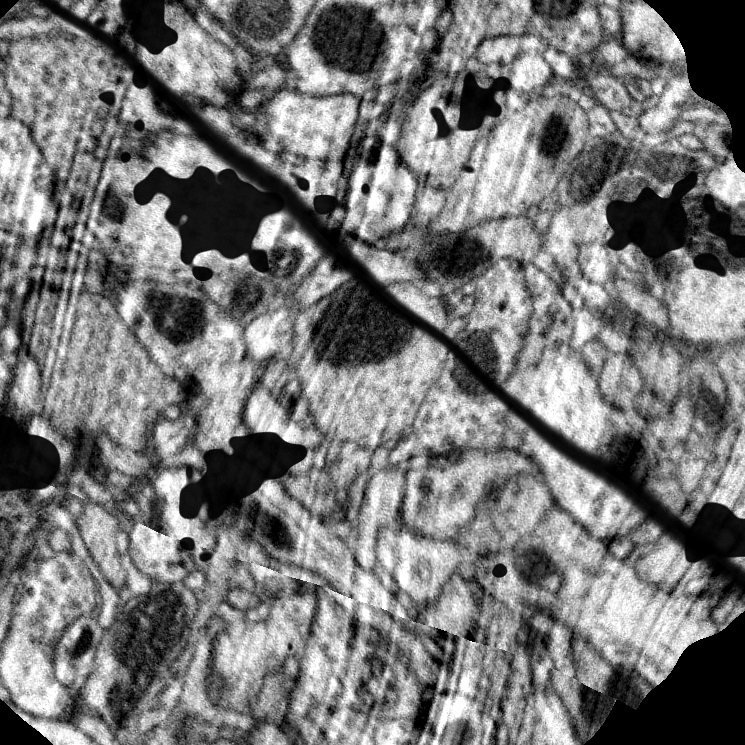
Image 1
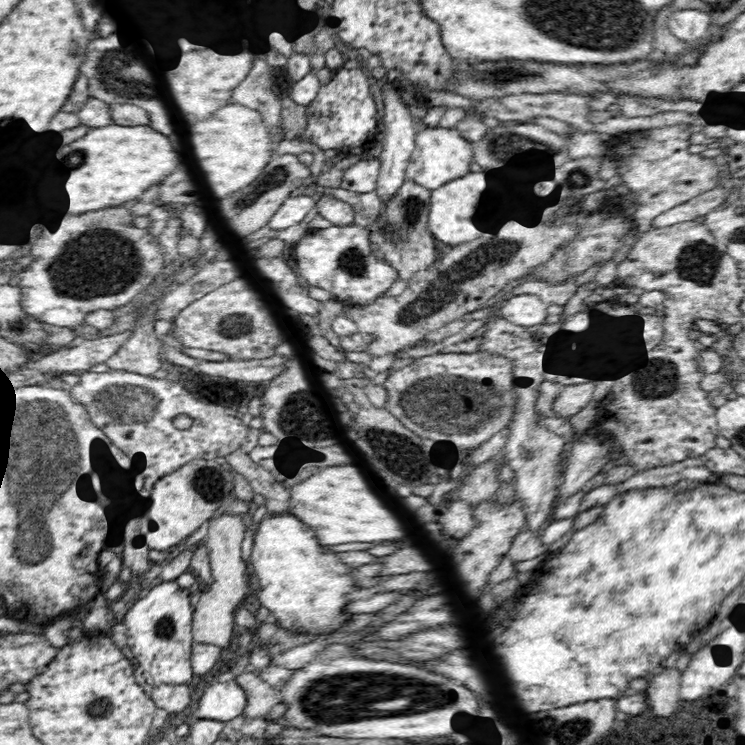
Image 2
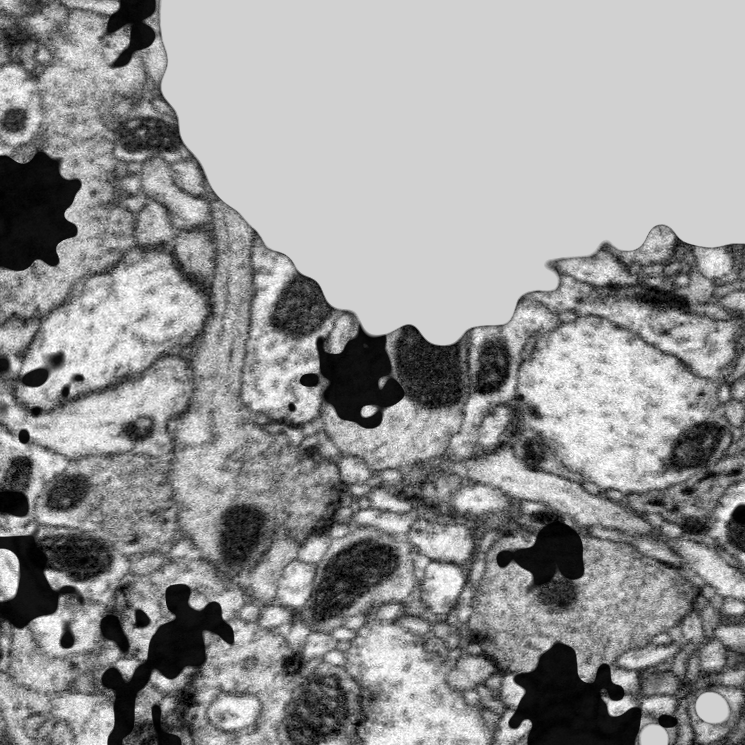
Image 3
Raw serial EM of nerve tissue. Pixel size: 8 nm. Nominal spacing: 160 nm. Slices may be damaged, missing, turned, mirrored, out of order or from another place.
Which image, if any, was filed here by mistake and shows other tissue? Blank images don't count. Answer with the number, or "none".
2

